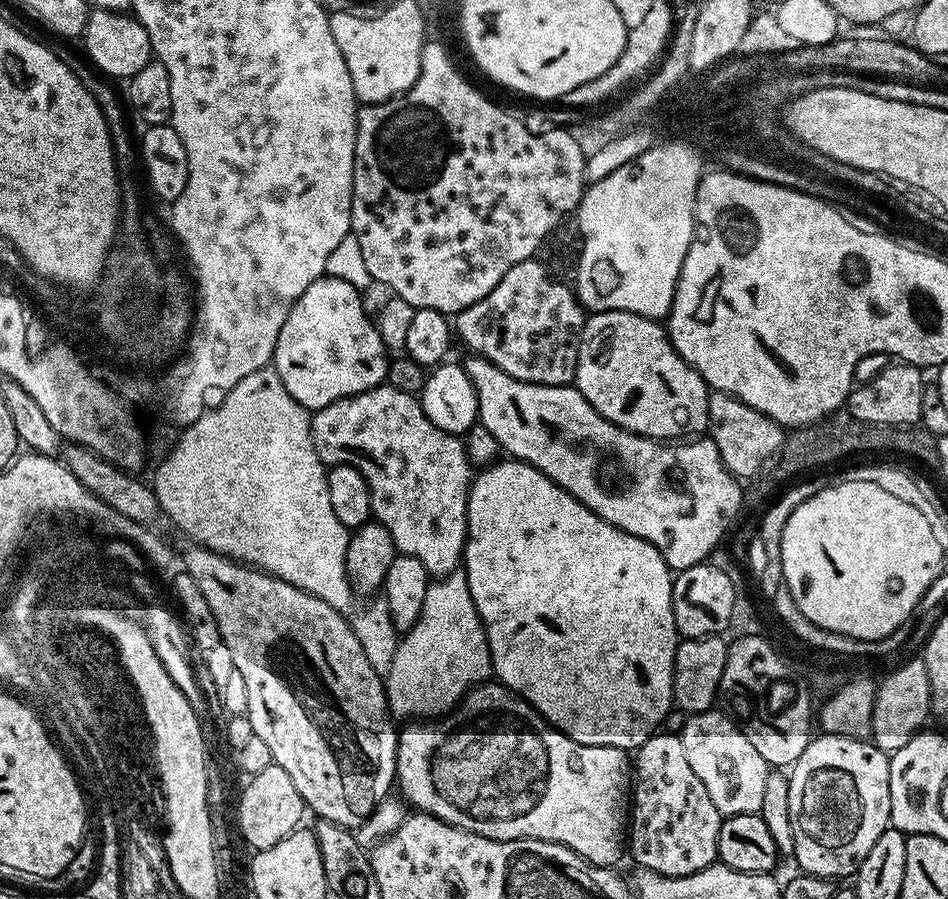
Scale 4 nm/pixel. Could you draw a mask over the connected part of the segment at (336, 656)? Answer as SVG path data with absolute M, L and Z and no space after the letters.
M188 546L184 552L183 571L198 582L198 590L202 590L202 595L210 605L210 610L214 610L214 618L218 622L221 641L230 650L234 658L236 672L242 674L242 679L246 681L246 702L248 711L246 715L253 727L253 734L262 738L270 749L272 762L282 766L286 774L290 774L294 781L294 787L298 789L298 794L304 800L309 809L312 808L321 820L329 820L343 828L353 830L359 829L360 825L367 820L368 815L376 809L383 800L389 799L396 781L396 746L398 743L398 728L393 717L388 711L388 698L385 691L385 681L376 673L374 666L370 666L365 645L356 637L356 632L347 624L345 617L339 612L335 612L329 604L322 602L322 598L312 596L300 588L295 588L284 580L279 580L277 576L270 576L266 572L261 572L259 568L254 568L240 563L238 560L231 560L228 556L223 556L217 552L211 552L209 548L199 546Z

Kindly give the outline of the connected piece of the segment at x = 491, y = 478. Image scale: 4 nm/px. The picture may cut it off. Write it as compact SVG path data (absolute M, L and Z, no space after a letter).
M504 458L481 467L468 485L468 538L464 542L462 567L466 582L469 583L470 596L488 636L492 672L499 683L527 700L552 727L565 732L574 742L635 750L642 746L642 742L656 735L663 725L660 723L667 718L668 711L673 711L674 708L672 675L678 643L672 609L674 572L664 561L659 548L650 546L650 542L642 538L634 538L634 534L626 534L626 530L618 530L618 526L610 526L610 522L598 518L594 510L582 506L578 498L562 490L562 486L546 478L546 474L542 474L534 466L522 460Z

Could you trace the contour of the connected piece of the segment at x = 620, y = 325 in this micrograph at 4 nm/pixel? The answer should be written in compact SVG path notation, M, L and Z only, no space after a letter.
M594 312L585 319L584 333L580 335L580 353L576 363L576 379L574 386L590 402L590 406L602 418L606 418L612 424L617 424L620 428L625 428L628 432L635 432L637 436L646 436L657 442L672 442L675 436L684 436L683 438L696 438L708 430L708 393L710 391L708 384L680 357L678 350L674 350L672 341L663 323L647 320L645 316L639 316L633 312Z

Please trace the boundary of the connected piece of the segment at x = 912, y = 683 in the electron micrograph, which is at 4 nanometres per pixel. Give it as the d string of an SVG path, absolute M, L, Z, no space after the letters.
M923 659L906 661L901 668L894 669L884 681L879 681L872 715L872 743L878 746L878 750L889 754L902 750L902 746L910 742L913 734L925 727L924 719L929 719L931 707L930 682Z

